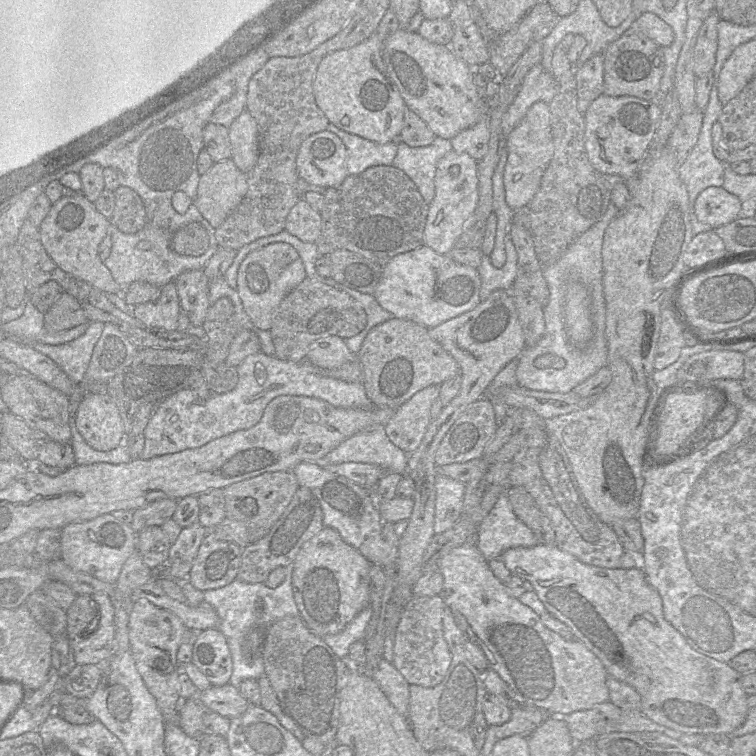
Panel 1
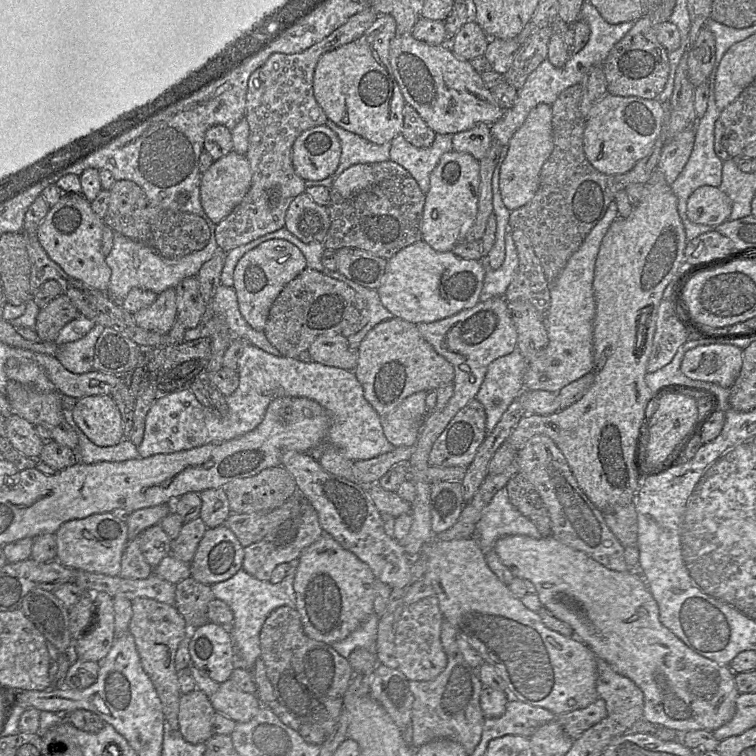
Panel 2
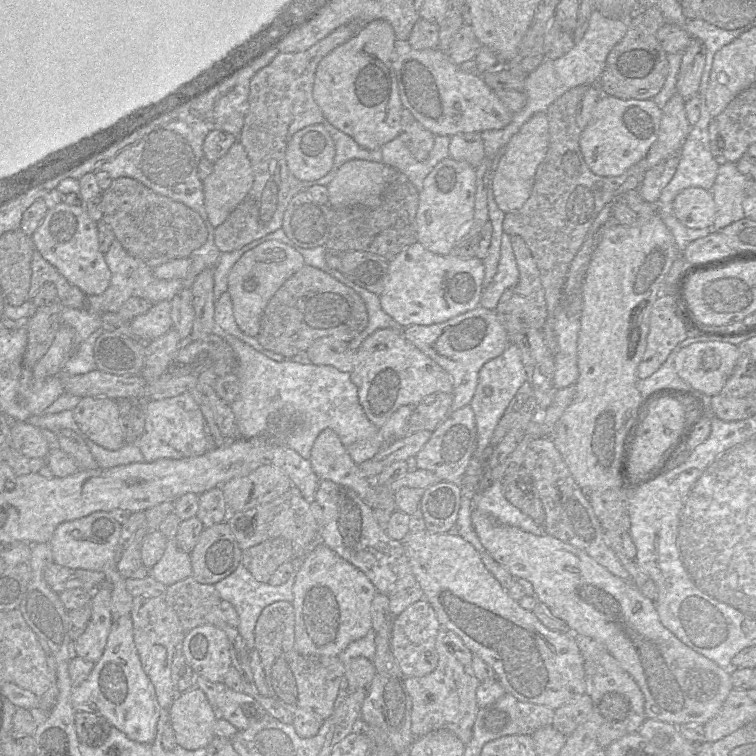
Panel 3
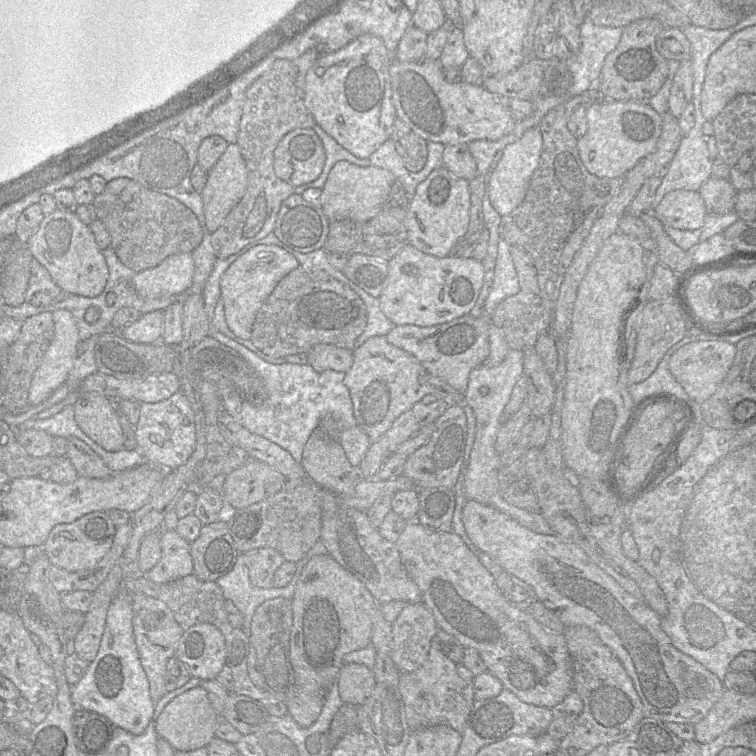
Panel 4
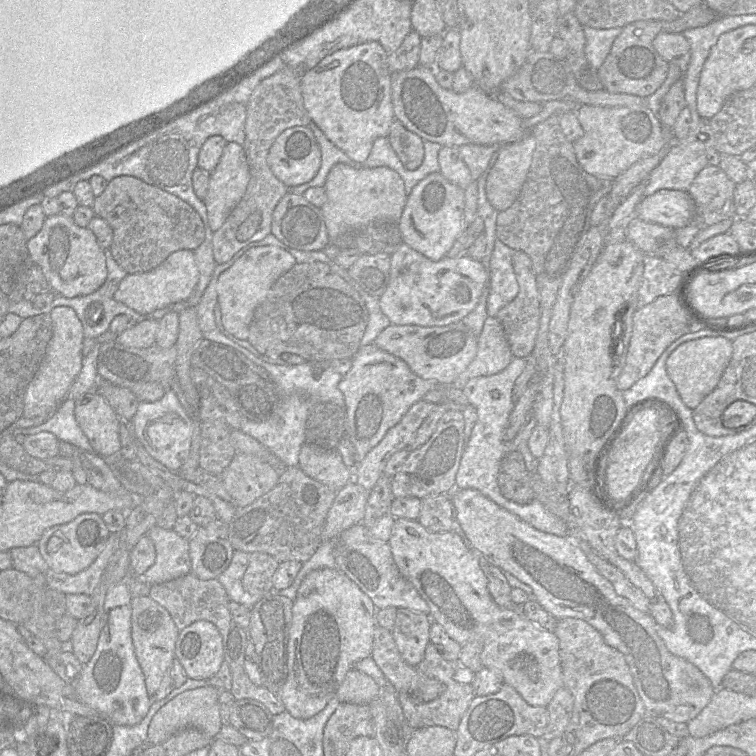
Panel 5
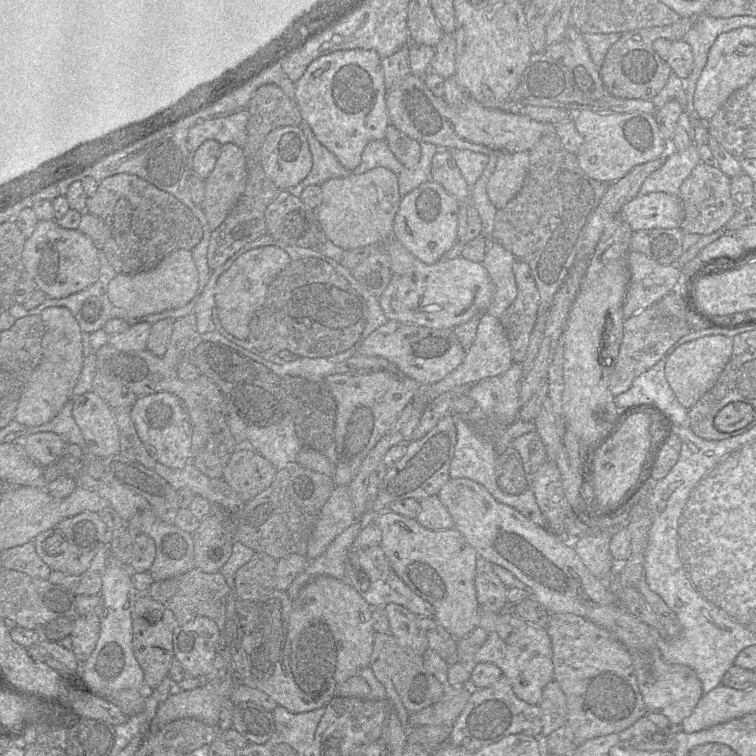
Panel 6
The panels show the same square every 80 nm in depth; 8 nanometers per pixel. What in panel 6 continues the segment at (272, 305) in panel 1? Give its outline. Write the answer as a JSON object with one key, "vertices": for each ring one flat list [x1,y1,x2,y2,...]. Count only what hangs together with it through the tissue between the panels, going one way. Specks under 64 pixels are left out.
{"vertices":[[262,246,240,255,218,278,215,287,215,305,222,327,234,337,247,340,249,323,265,301,273,279,291,262,289,255,276,246]]}

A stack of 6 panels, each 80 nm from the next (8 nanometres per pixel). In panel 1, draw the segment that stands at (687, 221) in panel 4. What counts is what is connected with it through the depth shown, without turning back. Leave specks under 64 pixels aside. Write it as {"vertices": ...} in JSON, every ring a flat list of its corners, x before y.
{"vertices":[[707,187,696,198,695,215,701,223,716,229,737,219,740,200,722,187]]}

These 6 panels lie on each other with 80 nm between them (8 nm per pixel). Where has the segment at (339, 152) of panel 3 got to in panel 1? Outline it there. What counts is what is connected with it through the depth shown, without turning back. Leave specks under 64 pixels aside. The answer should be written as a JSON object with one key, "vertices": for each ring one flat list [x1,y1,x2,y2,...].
{"vertices":[[328,123,327,130,337,135,346,148,346,167,349,175,358,176,369,167,393,164,397,154,395,143,378,144,345,132,332,123]]}

